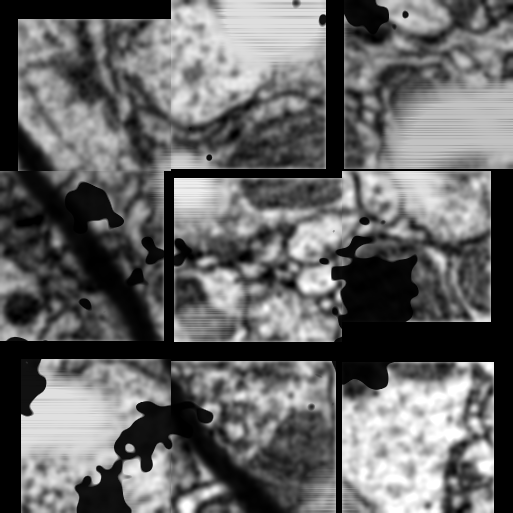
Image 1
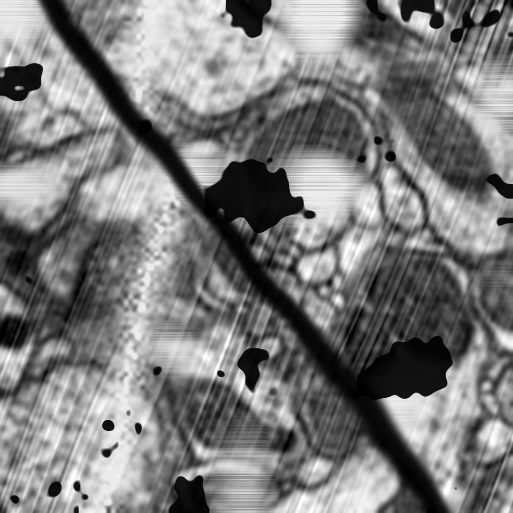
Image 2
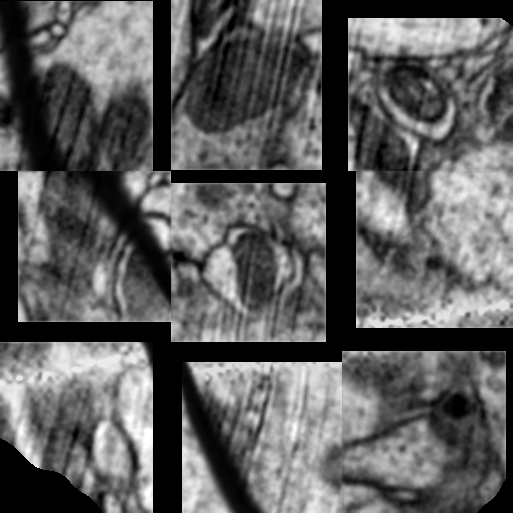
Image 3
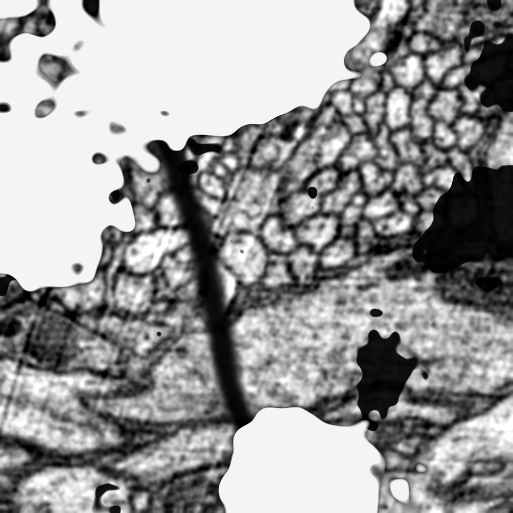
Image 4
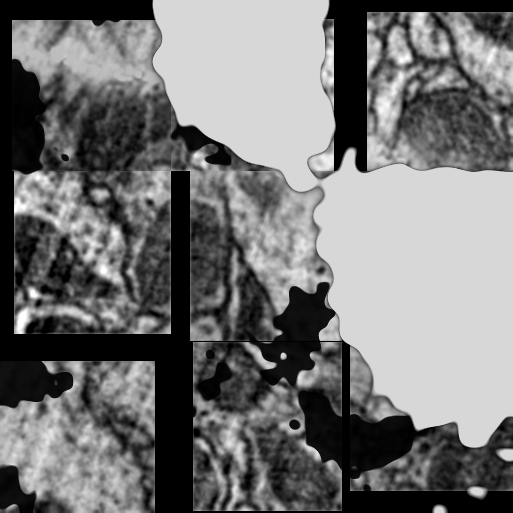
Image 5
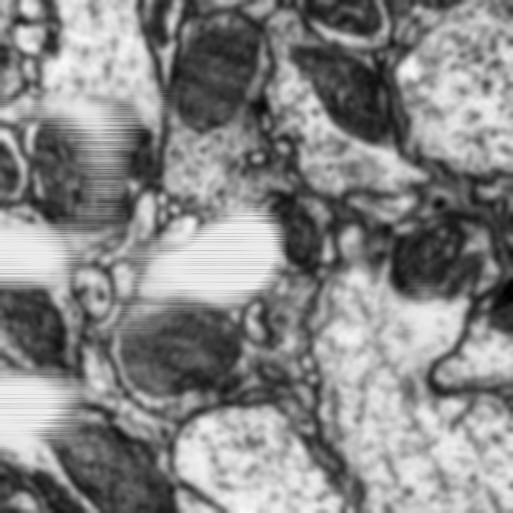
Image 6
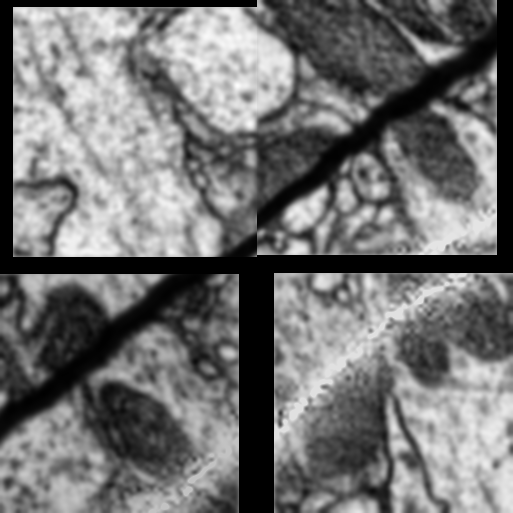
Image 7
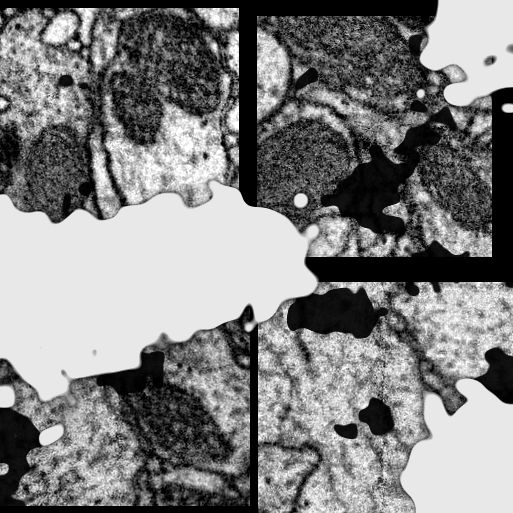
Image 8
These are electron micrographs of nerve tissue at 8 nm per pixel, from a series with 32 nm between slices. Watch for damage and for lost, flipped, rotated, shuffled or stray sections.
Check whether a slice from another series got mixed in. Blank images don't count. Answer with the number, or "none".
4

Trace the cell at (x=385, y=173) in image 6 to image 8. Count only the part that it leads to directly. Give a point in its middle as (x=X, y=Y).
(x=201, y=410)

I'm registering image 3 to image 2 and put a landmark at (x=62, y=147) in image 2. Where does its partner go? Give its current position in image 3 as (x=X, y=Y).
(x=356, y=478)

